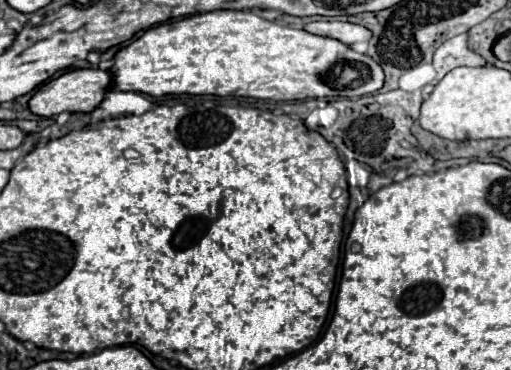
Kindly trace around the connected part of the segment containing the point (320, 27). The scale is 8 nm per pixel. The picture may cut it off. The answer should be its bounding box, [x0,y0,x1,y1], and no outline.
[303,20,371,44]

